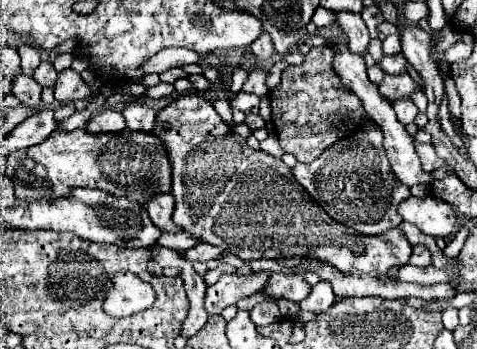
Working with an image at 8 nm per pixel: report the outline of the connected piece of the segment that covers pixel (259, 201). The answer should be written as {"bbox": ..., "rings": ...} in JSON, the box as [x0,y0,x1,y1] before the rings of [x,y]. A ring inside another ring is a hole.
{"bbox":[153,95,411,277],"rings":[[[183,95],[183,97],[179,97],[177,101],[173,101],[171,105],[167,105],[163,111],[159,111],[157,113],[157,123],[155,123],[155,129],[153,129],[153,133],[157,135],[157,137],[161,137],[163,139],[163,143],[165,143],[165,147],[167,147],[167,151],[169,151],[169,157],[171,157],[171,165],[173,165],[173,197],[175,197],[175,213],[173,213],[173,221],[177,223],[177,225],[181,225],[187,233],[191,233],[191,235],[195,235],[199,241],[205,241],[205,243],[211,243],[211,245],[217,245],[217,247],[221,247],[225,253],[233,253],[233,255],[237,255],[237,257],[241,257],[241,259],[245,259],[245,261],[253,261],[253,259],[281,259],[281,257],[315,257],[315,259],[319,259],[319,261],[325,261],[325,263],[331,263],[333,267],[337,267],[339,271],[343,271],[343,273],[347,273],[347,275],[353,275],[353,273],[365,273],[365,275],[373,275],[373,277],[381,277],[381,275],[385,275],[387,273],[387,269],[389,267],[393,267],[393,265],[397,265],[397,267],[401,267],[401,265],[407,265],[407,261],[409,261],[409,257],[411,257],[411,245],[409,245],[409,241],[407,241],[407,237],[405,237],[405,233],[401,231],[401,229],[389,229],[389,231],[385,231],[385,233],[379,233],[379,235],[361,235],[361,233],[355,233],[353,229],[349,229],[349,227],[345,227],[345,225],[341,225],[341,223],[337,223],[337,221],[333,221],[325,211],[323,211],[323,207],[319,207],[319,203],[297,183],[297,179],[293,177],[293,173],[291,173],[291,169],[281,161],[281,159],[275,159],[275,157],[269,157],[267,153],[263,153],[263,151],[255,151],[255,149],[251,149],[247,143],[245,143],[245,139],[243,137],[239,137],[237,133],[233,133],[233,129],[217,115],[217,111],[213,109],[213,105],[209,103],[209,101],[205,101],[203,97],[195,97],[195,95]],[[353,247],[363,247],[363,251],[361,253],[355,253],[353,251]]]}

